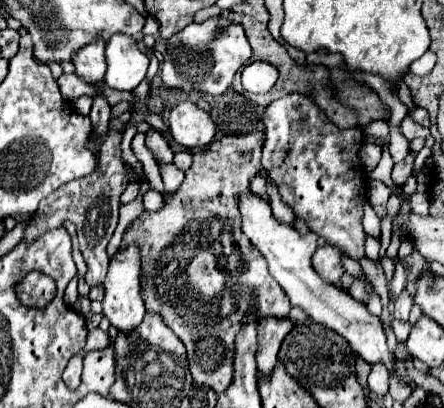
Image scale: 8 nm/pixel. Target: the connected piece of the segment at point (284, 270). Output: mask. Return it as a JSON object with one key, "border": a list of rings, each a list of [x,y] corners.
{"border":[[[253,192],[241,196],[239,204],[243,216],[243,232],[249,236],[253,246],[265,256],[271,276],[287,292],[291,306],[303,308],[315,322],[333,328],[339,336],[343,336],[349,342],[353,352],[357,352],[365,362],[381,362],[397,374],[397,358],[389,352],[387,334],[383,330],[381,320],[373,316],[361,302],[351,298],[347,290],[321,280],[321,276],[317,276],[317,272],[313,270],[311,256],[317,250],[317,236],[313,232],[309,232],[307,236],[299,236],[295,228],[277,222],[271,214],[271,206]]]}

